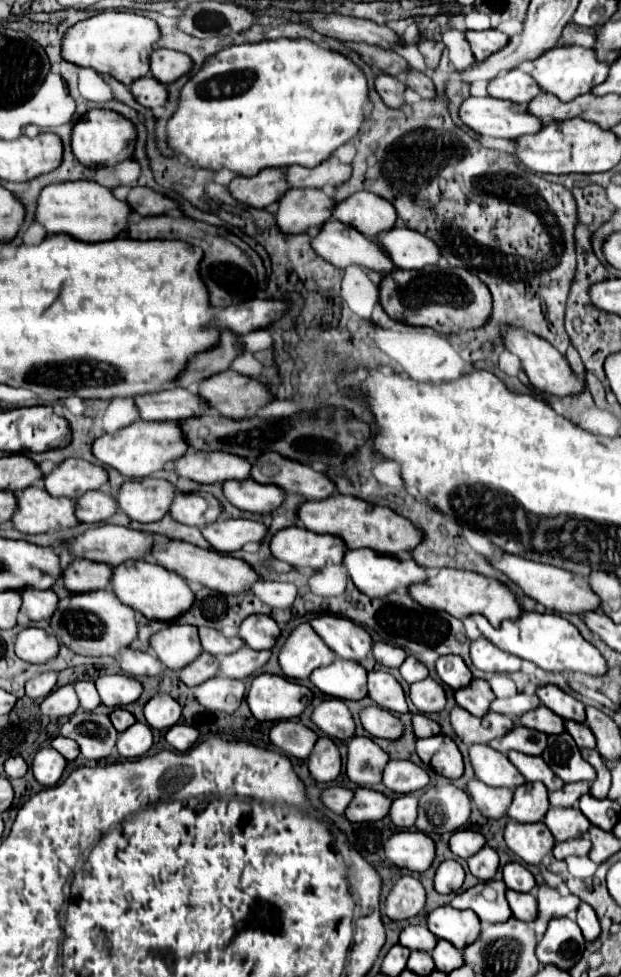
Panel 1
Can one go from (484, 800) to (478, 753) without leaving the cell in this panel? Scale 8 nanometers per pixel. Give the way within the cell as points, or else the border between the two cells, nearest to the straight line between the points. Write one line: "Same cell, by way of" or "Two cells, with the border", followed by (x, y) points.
Two cells, with the border (475, 777), (481, 780), (481, 782), (488, 784), (489, 786), (505, 787), (510, 788), (514, 791)

